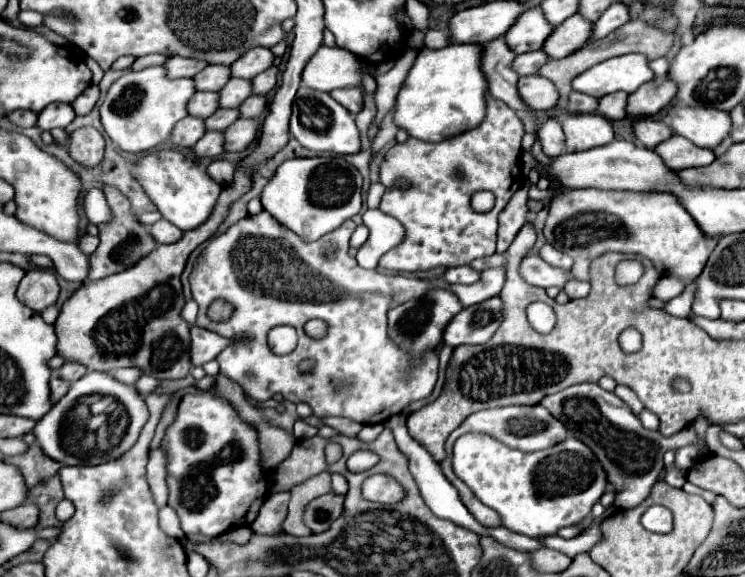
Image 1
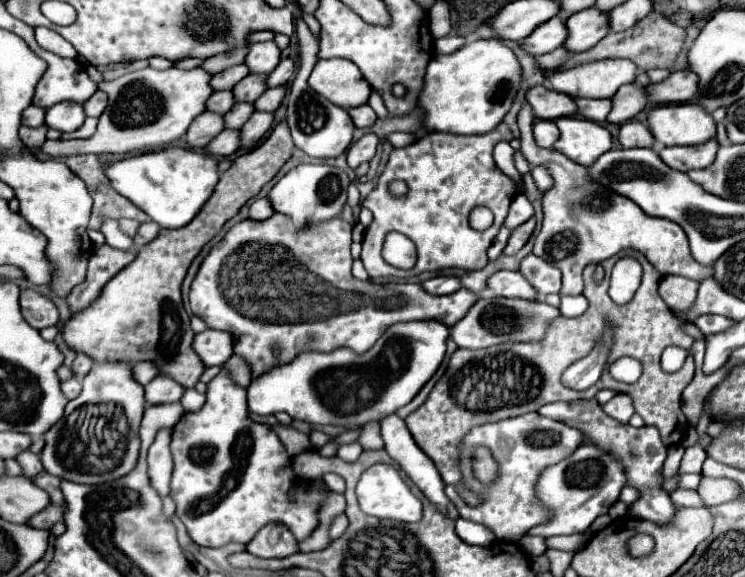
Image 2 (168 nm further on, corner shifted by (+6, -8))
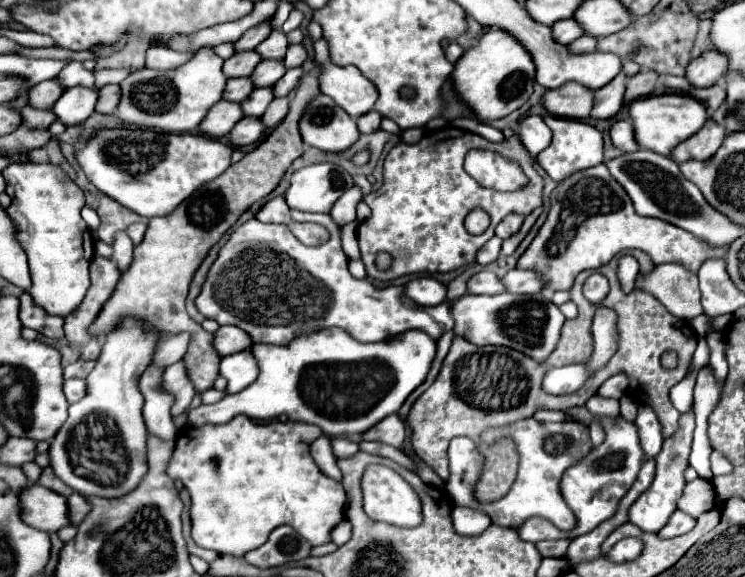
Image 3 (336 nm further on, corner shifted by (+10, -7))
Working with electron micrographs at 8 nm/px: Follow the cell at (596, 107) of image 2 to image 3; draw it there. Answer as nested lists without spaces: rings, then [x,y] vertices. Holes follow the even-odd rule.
[[[620,73],[612,79],[612,83],[608,83],[606,87],[602,87],[594,93],[596,97],[594,97],[592,113],[590,113],[592,119],[610,119],[620,111],[622,95],[626,89],[624,81],[626,81],[626,77],[624,77],[624,73]]]

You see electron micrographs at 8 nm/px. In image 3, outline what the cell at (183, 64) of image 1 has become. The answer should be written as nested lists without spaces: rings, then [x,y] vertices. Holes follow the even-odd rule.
[[[270,21],[248,29],[248,31],[234,43],[236,53],[238,53],[238,51],[252,51],[258,43],[262,43],[262,41],[270,35],[270,31],[272,31],[272,29],[270,29]]]

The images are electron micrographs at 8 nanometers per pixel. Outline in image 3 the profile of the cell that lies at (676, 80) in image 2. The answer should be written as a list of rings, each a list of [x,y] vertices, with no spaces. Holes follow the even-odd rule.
[[[706,51],[698,59],[692,59],[686,67],[686,79],[692,87],[710,87],[726,71],[726,57],[718,51]]]

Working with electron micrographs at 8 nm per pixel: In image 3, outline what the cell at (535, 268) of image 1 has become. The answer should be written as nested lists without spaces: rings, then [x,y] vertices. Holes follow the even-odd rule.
[[[480,271],[468,281],[468,293],[472,295],[498,295],[502,291],[506,291],[506,287],[502,287],[500,277],[492,271]]]

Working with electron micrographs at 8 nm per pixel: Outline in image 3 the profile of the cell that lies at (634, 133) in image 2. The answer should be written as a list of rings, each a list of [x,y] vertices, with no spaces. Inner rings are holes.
[[[616,121],[610,129],[610,137],[612,137],[614,147],[618,147],[624,153],[632,153],[632,151],[640,149],[640,145],[634,137],[634,125],[630,121]]]

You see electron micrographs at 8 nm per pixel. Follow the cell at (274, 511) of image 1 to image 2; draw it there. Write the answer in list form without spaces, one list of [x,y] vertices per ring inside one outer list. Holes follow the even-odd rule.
[[[268,524],[246,546],[246,552],[258,558],[286,558],[298,552],[298,540],[284,524]]]

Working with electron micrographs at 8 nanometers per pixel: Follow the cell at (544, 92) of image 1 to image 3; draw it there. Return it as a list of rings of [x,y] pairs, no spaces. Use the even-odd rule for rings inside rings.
[[[566,83],[558,89],[550,89],[544,93],[544,109],[554,117],[568,119],[586,119],[592,109],[594,93],[580,83]]]

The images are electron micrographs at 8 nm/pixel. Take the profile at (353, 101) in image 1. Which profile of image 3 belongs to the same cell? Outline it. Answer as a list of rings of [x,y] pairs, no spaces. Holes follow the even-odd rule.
[[[368,111],[368,113],[360,115],[360,117],[356,119],[360,133],[372,133],[372,131],[378,131],[380,119],[382,119],[382,115],[378,115],[378,111]]]

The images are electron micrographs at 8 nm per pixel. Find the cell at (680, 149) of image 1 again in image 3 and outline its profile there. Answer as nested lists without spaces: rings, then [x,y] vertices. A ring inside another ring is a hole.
[[[708,119],[706,125],[696,135],[692,135],[690,139],[686,139],[678,147],[674,147],[670,157],[676,163],[684,163],[688,159],[698,159],[698,161],[710,159],[722,145],[724,137],[726,137],[726,129],[718,123],[714,123],[712,119]]]

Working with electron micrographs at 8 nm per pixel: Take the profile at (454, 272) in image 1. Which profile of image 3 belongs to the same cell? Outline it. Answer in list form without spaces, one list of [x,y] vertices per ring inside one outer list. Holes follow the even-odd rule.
[[[418,277],[406,285],[406,295],[418,305],[440,305],[446,299],[446,285],[434,277]]]

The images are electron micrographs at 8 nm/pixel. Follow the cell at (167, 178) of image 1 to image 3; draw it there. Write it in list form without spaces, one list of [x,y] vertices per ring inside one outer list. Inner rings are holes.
[[[110,129],[98,131],[82,151],[76,153],[80,167],[86,177],[108,197],[116,199],[124,207],[130,207],[142,217],[162,217],[170,215],[186,195],[192,195],[196,189],[216,179],[230,165],[232,149],[218,139],[208,139],[204,135],[172,135],[172,133],[154,133],[154,131],[130,131],[130,129]]]

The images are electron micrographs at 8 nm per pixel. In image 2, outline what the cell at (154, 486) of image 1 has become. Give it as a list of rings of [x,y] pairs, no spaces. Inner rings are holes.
[[[162,428],[148,450],[150,484],[154,484],[160,496],[168,496],[170,492],[170,476],[172,476],[170,440],[172,440],[172,428]]]

